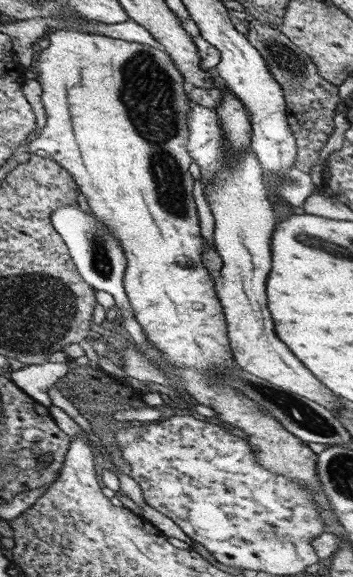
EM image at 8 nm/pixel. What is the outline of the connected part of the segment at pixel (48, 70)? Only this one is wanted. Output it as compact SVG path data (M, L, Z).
M49 28L46 31L42 44L38 46L34 57L33 70L37 70L35 80L42 89L40 101L45 111L45 126L37 133L37 137L28 143L27 153L33 154L38 149L43 149L43 151L50 156L49 158L51 160L59 164L63 170L69 172L69 176L76 184L77 190L86 198L85 201L90 211L93 212L93 216L95 216L99 222L103 222L103 224L108 227L108 231L120 242L121 248L123 248L123 254L125 254L123 290L125 290L125 296L133 311L133 318L137 320L137 323L141 326L141 330L143 330L143 334L145 334L145 340L147 340L153 348L157 348L157 350L163 354L163 359L161 359L163 363L157 363L157 366L165 371L165 374L175 382L176 389L178 389L182 395L187 395L191 402L211 407L215 412L216 419L223 423L229 423L231 427L233 425L242 430L246 434L244 438L252 448L251 452L253 452L255 460L257 460L265 470L277 472L277 474L287 476L287 478L295 478L297 482L301 482L301 484L311 492L311 498L313 498L313 502L315 502L317 508L319 508L319 516L321 516L321 520L323 520L325 532L333 533L331 527L336 526L337 523L333 518L333 513L332 516L331 513L328 513L328 511L331 511L331 505L329 505L329 501L327 501L327 497L325 497L325 493L323 493L321 489L319 479L315 477L317 455L304 445L303 442L296 439L297 437L291 435L289 431L285 431L273 417L269 417L267 413L263 413L261 409L257 409L257 407L253 405L253 401L249 401L245 395L237 393L237 391L231 389L231 387L221 385L219 379L213 379L213 375L211 375L213 371L209 369L209 366L219 366L219 369L217 369L217 376L219 376L219 374L223 374L219 373L221 368L225 370L225 368L239 367L237 363L235 363L232 351L228 345L226 323L224 322L222 309L215 295L214 279L209 275L209 271L205 269L205 263L201 261L201 250L203 250L202 239L198 227L199 220L197 220L197 213L193 197L191 196L193 180L195 179L193 179L187 171L192 161L191 157L189 157L189 153L185 151L186 139L189 133L185 123L185 112L187 112L187 104L189 104L189 99L186 95L188 87L185 86L181 73L177 71L177 67L173 65L173 61L171 61L169 55L159 48L129 40L113 39L113 37L105 35L93 35L93 33L89 31L55 28Z

